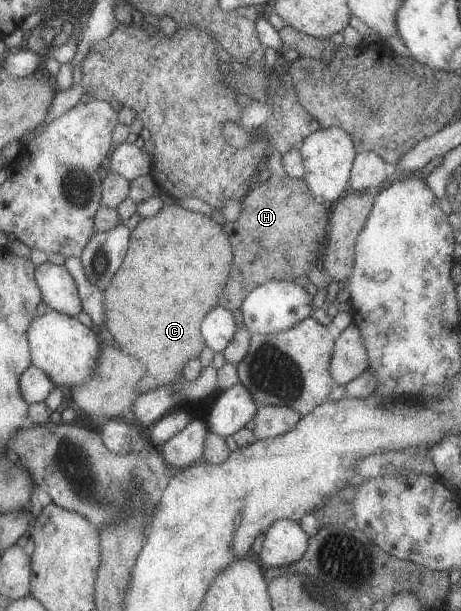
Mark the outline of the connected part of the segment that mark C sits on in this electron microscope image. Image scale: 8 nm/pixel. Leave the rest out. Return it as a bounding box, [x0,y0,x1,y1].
[102,203,232,394]

